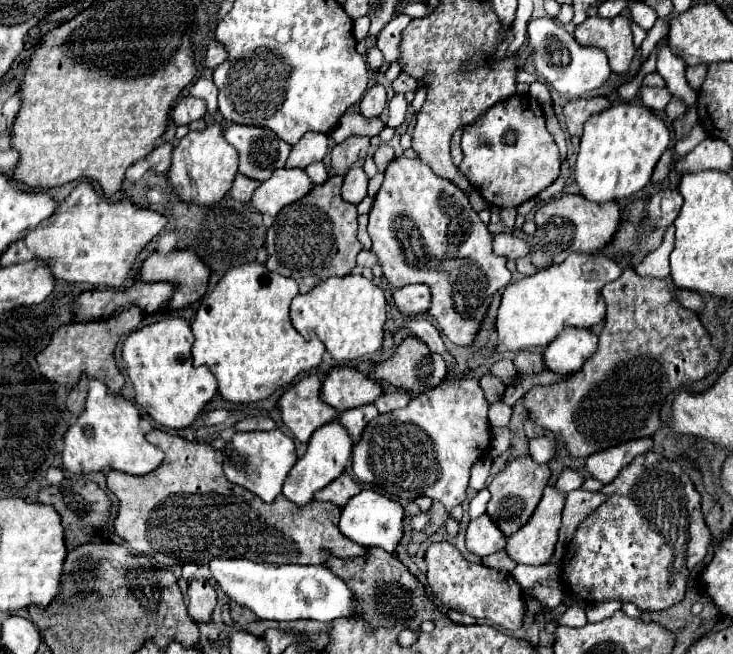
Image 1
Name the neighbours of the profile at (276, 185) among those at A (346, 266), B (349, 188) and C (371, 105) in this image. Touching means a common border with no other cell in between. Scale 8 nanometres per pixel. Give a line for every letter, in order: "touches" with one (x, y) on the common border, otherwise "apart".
A: touches (306, 194)
B: apart
C: apart

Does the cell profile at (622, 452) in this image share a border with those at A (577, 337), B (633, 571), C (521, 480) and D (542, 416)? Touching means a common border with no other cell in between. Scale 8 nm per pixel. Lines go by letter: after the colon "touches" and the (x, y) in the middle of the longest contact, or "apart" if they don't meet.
A: apart
B: touches (627, 464)
C: apart
D: touches (618, 444)

